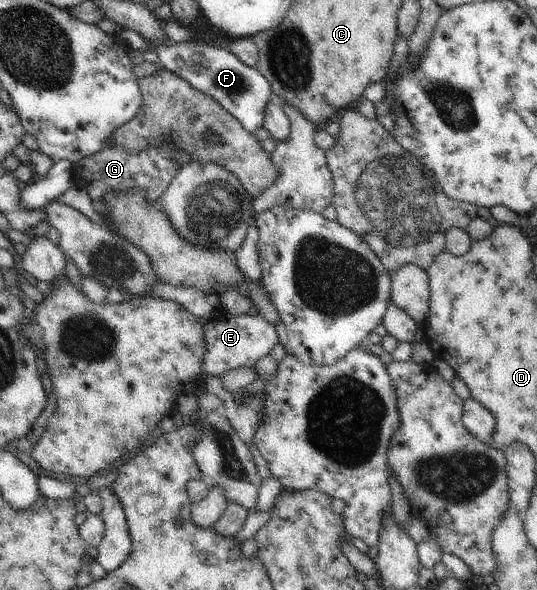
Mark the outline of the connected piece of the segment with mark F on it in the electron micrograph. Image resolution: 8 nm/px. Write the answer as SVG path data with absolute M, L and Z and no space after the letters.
M184 42L155 49L164 68L180 76L193 88L212 96L227 112L230 112L246 131L254 134L263 127L268 104L273 95L270 82L256 67L242 63L237 55L224 47L213 44Z

